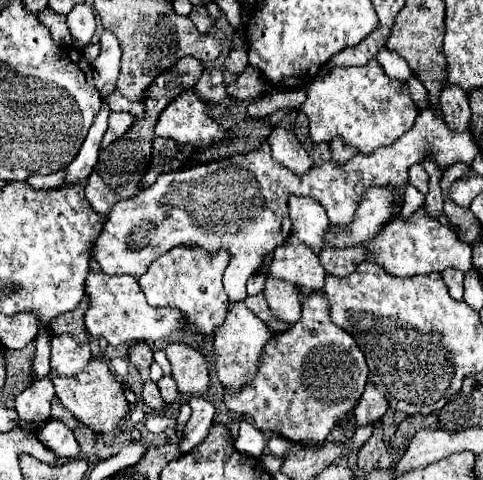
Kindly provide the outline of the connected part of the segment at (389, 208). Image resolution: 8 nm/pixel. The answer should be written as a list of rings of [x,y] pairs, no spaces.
[[[370,187],[362,203],[356,211],[356,219],[348,233],[336,231],[334,235],[326,231],[326,245],[330,247],[354,247],[360,245],[374,235],[378,235],[380,227],[388,223],[400,211],[404,203],[404,191],[400,189],[384,189],[384,187]]]

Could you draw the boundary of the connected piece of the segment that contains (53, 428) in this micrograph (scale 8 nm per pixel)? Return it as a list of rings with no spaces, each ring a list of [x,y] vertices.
[[[58,419],[44,421],[40,425],[40,429],[36,431],[36,439],[40,439],[40,443],[44,447],[54,451],[62,459],[80,457],[80,447],[76,445],[72,431],[68,427],[64,427],[64,423],[60,423]]]

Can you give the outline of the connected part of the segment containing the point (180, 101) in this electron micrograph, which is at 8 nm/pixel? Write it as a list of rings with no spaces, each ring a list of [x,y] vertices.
[[[192,91],[178,95],[158,117],[158,137],[172,137],[178,143],[192,143],[194,149],[224,139],[224,131],[208,117],[208,107]]]

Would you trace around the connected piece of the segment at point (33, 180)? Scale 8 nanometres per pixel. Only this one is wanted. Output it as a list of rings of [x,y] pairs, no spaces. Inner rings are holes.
[[[56,171],[52,175],[32,175],[26,179],[26,183],[36,189],[56,189],[64,183],[64,171]]]

